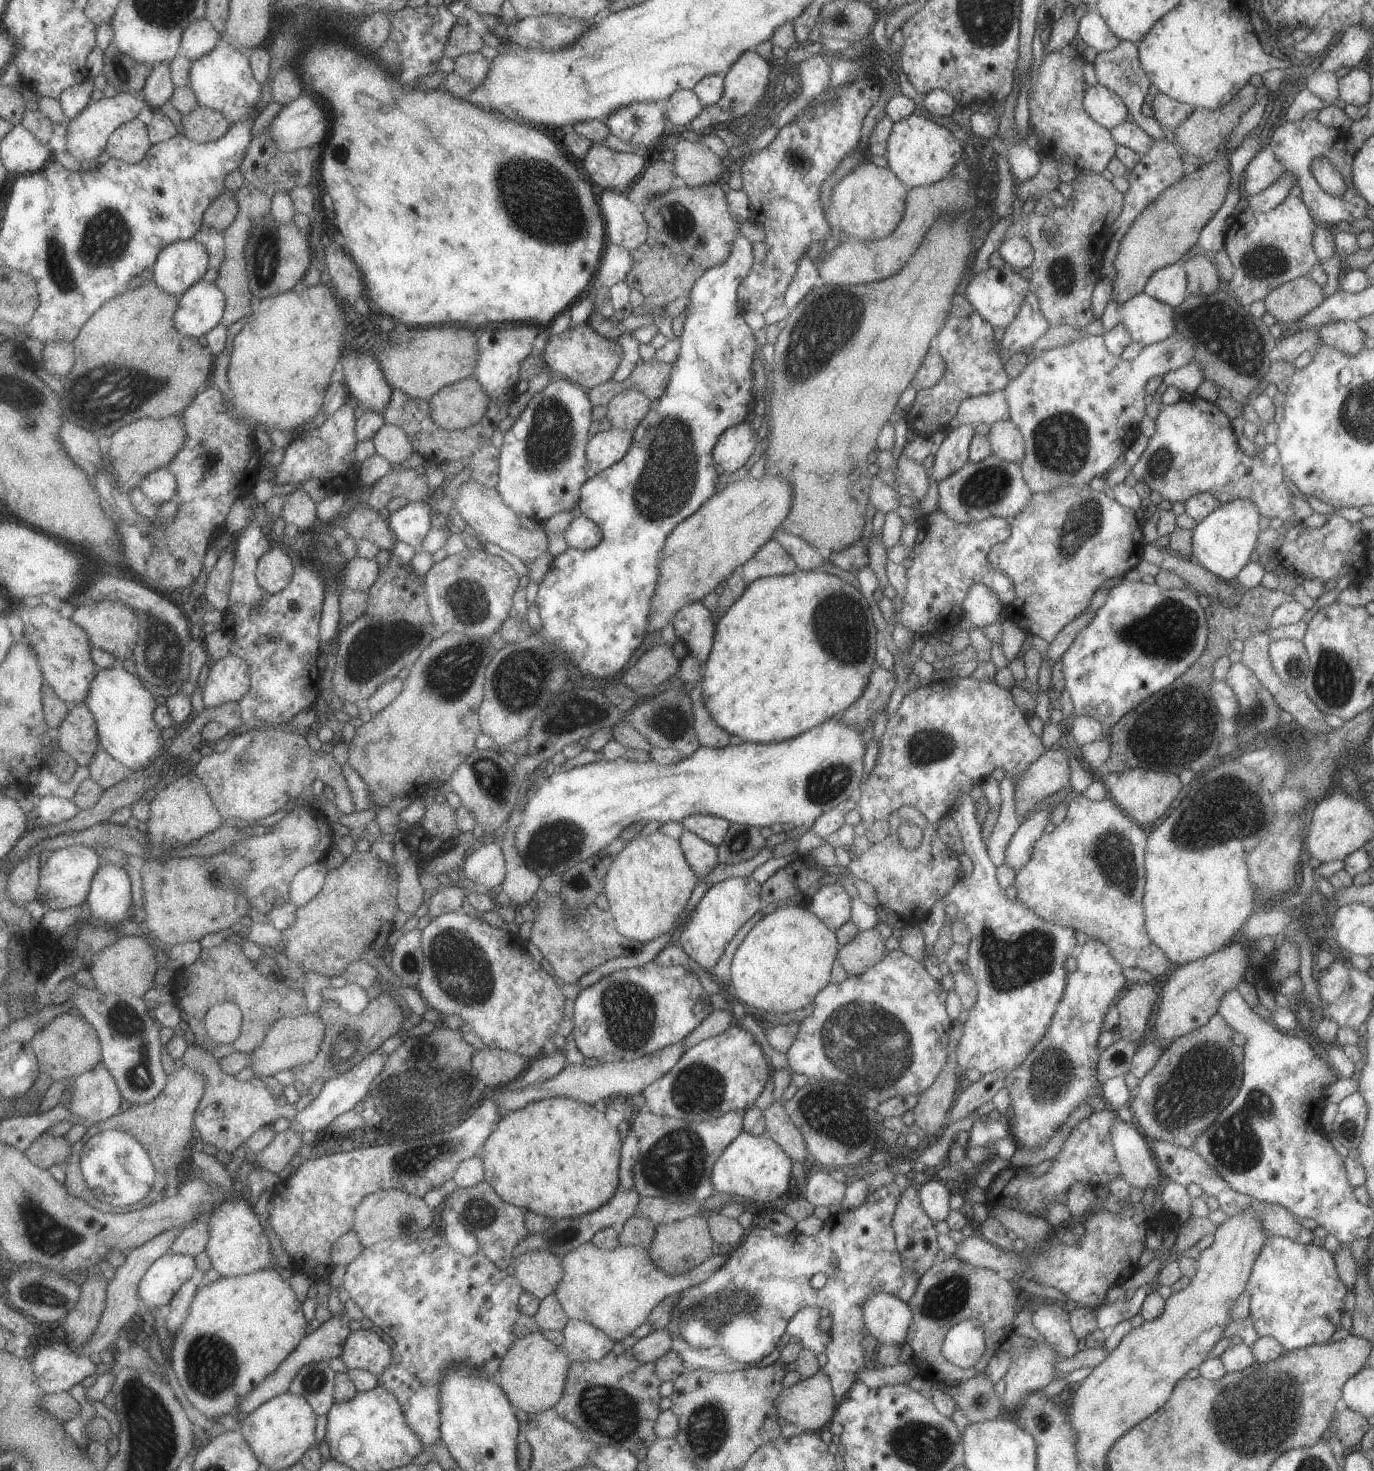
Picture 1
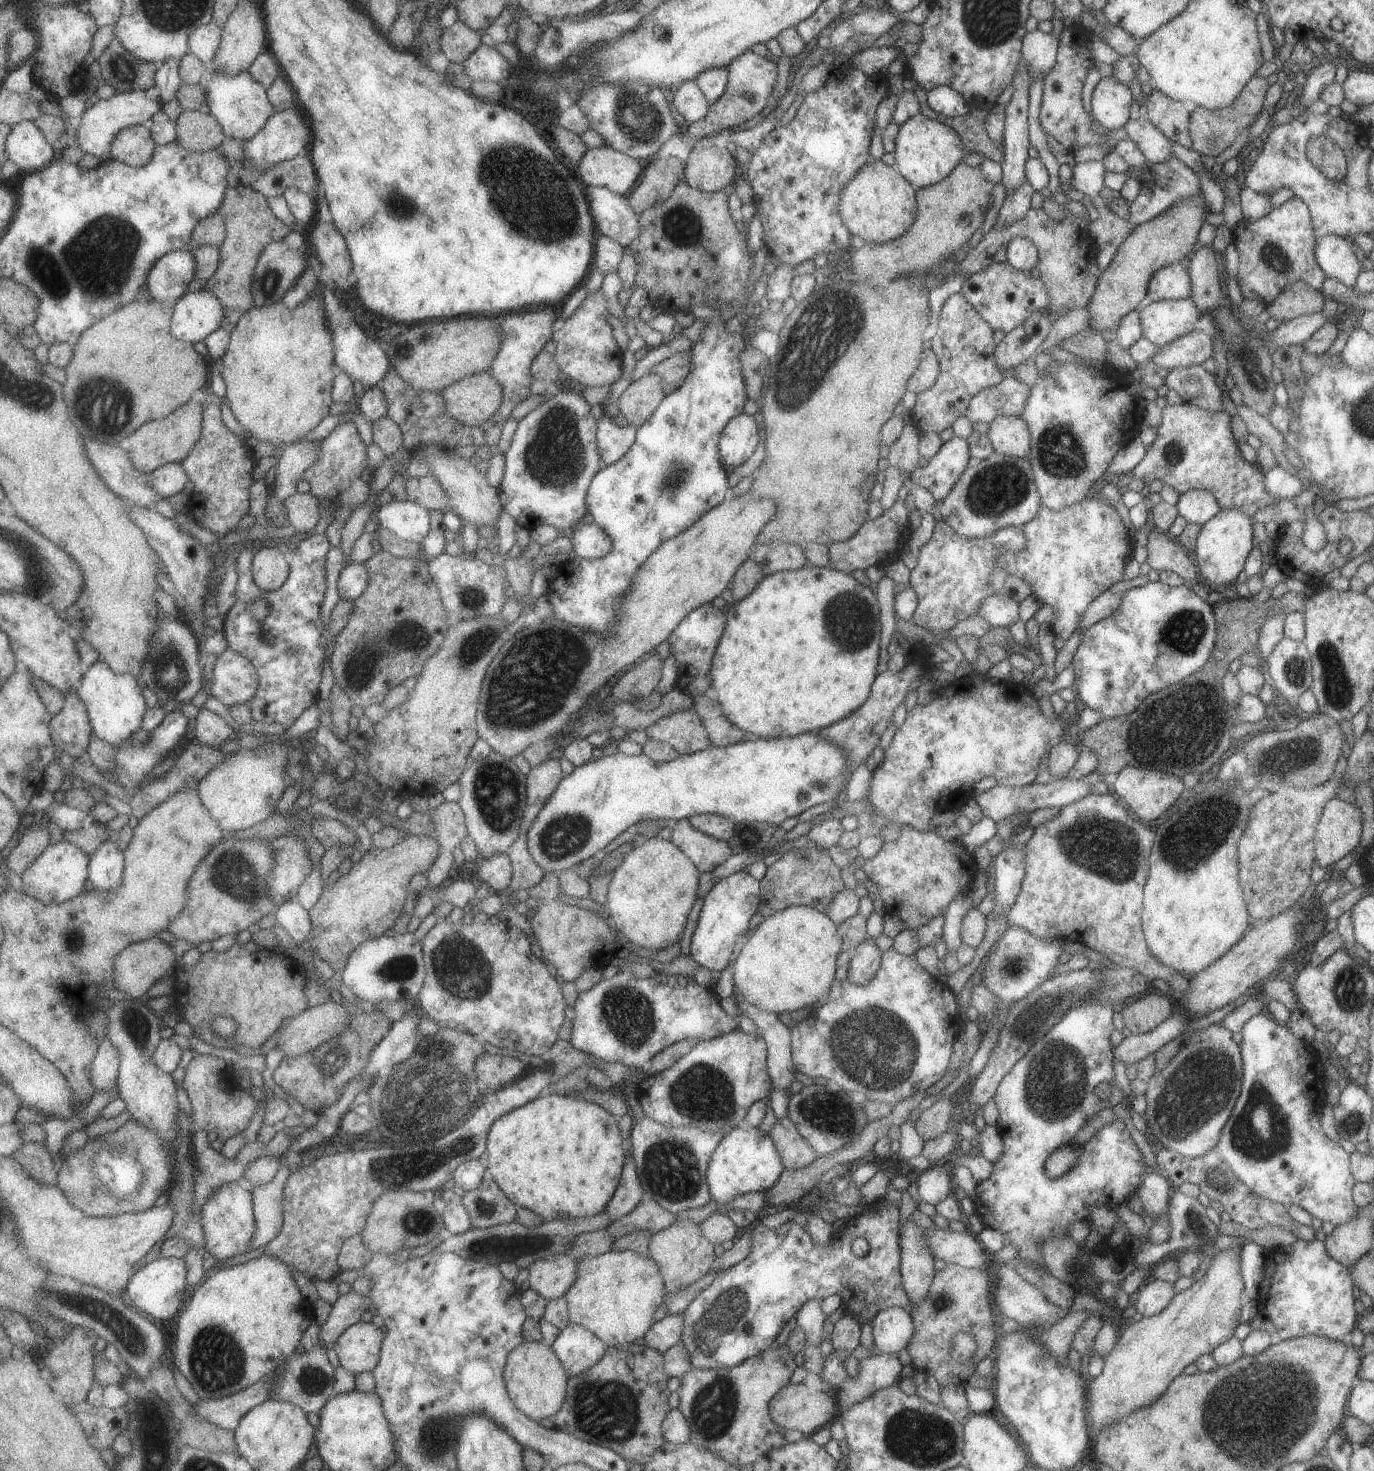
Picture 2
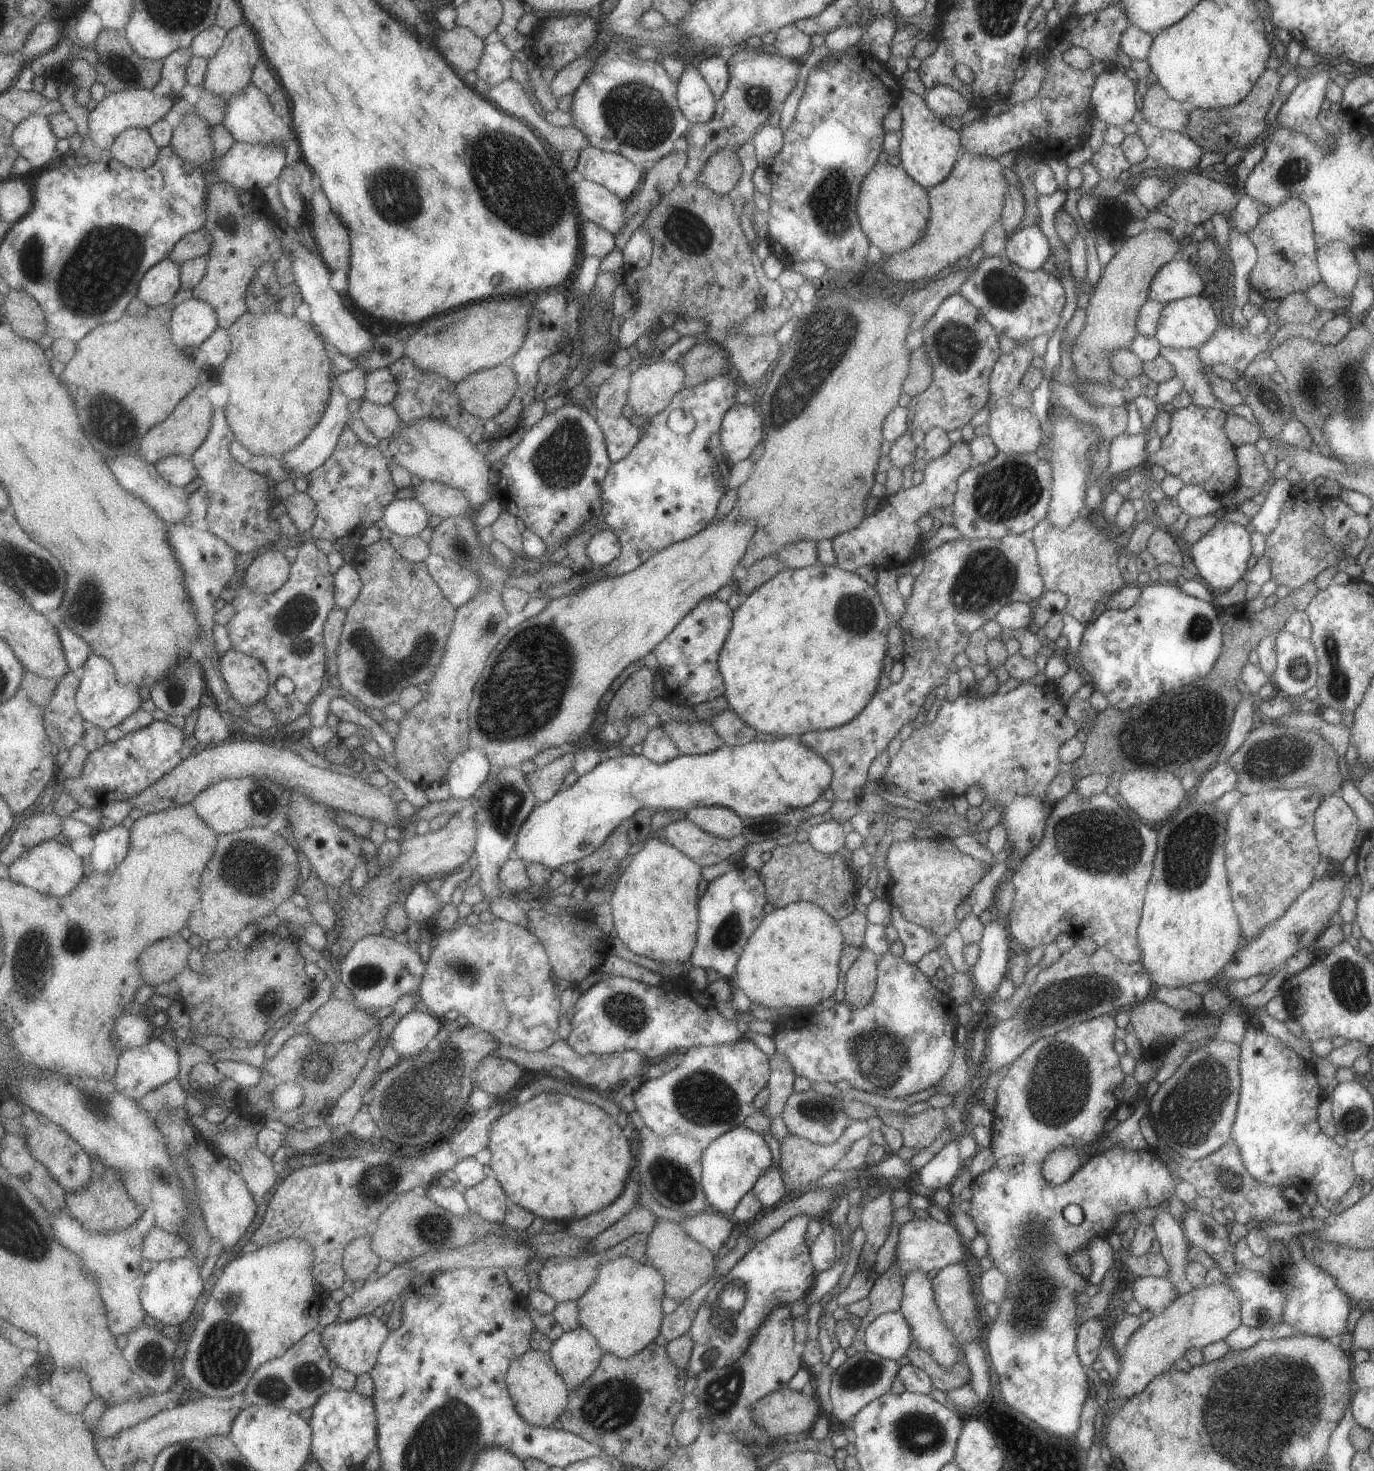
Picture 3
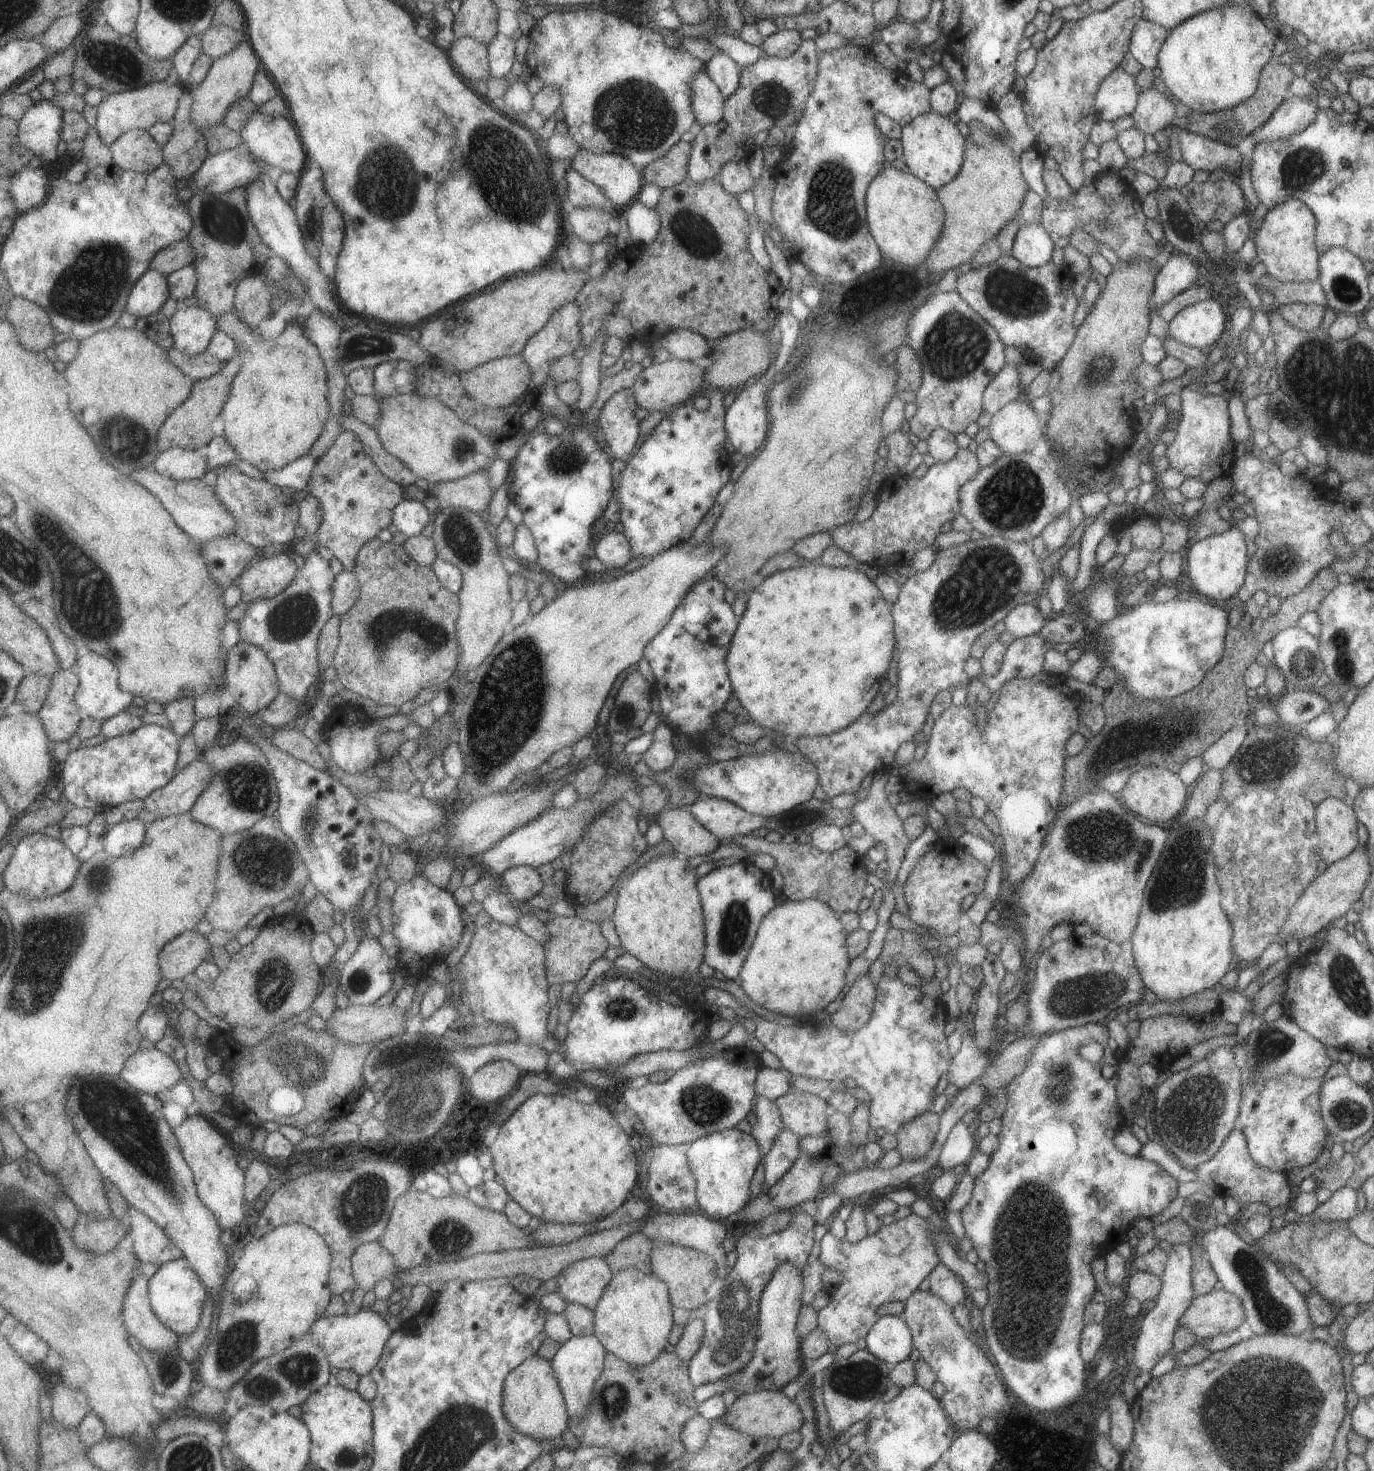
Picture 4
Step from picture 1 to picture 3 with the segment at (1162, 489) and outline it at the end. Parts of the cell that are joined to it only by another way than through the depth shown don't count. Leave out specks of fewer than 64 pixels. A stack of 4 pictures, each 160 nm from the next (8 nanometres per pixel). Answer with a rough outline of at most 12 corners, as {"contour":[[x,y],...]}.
{"contour":[[1225,408],[1171,409],[1145,463],[1222,498],[1237,486]]}

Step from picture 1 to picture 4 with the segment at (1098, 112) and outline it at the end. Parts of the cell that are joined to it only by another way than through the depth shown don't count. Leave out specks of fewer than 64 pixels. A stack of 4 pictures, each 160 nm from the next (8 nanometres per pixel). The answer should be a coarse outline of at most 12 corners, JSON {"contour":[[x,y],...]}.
{"contour":[[1120,66],[1099,83],[1101,121],[1130,115],[1138,99],[1134,77]]}

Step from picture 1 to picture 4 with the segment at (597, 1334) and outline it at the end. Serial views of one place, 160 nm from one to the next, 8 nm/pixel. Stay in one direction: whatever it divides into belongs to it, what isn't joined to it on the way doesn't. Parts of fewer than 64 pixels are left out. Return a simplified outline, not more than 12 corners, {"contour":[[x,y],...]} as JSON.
{"contour":[[594,1335],[550,1360],[569,1421],[592,1401],[606,1350]]}

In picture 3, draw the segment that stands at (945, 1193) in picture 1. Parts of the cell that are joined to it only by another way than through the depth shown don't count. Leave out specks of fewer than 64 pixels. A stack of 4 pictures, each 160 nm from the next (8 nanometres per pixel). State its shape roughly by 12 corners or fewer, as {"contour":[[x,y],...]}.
{"contour":[[958,1140],[945,1144],[917,1171],[933,1190],[947,1186],[963,1165]]}

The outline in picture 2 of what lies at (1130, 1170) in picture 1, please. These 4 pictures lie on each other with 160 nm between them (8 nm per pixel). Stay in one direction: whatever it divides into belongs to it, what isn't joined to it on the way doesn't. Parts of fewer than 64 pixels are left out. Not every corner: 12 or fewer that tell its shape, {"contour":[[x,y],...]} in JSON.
{"contour":[[1146,1166],[1136,1190],[1153,1221],[1168,1210],[1171,1184]]}

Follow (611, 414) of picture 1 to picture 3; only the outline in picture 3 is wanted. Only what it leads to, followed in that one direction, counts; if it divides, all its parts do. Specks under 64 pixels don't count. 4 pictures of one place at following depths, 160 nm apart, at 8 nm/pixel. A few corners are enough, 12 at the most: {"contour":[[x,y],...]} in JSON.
{"contour":[[653,360],[630,376],[627,404],[648,420],[684,388],[679,362]]}

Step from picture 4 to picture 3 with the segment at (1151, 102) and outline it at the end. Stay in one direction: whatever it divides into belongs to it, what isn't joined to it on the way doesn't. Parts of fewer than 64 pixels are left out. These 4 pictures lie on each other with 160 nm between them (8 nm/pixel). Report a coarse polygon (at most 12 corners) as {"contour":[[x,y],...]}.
{"contour":[[1154,83],[1138,102],[1143,120],[1186,134],[1188,106]]}

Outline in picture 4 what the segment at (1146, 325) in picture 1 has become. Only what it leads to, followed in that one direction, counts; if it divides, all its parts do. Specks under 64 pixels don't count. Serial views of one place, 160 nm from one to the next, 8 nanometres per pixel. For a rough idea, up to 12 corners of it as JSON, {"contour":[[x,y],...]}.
{"contour":[[1212,298],[1183,307],[1168,335],[1203,348],[1223,338],[1225,314]]}

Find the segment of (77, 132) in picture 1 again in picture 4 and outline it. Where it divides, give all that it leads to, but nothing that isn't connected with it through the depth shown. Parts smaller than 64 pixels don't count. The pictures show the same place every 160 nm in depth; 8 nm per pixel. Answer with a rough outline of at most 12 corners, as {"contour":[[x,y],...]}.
{"contour":[[155,81],[108,95],[96,127],[111,146],[174,120],[185,86]]}

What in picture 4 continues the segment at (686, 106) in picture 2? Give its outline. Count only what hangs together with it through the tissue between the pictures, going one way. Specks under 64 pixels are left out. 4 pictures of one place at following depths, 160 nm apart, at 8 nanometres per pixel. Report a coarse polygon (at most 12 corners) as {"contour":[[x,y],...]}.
{"contour":[[707,73],[690,82],[690,101],[699,125],[722,117],[723,95]]}

